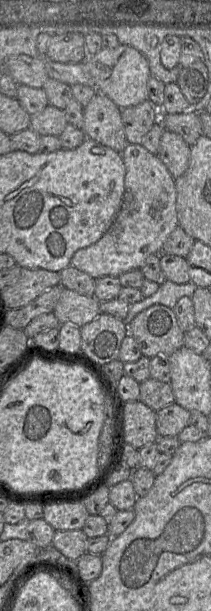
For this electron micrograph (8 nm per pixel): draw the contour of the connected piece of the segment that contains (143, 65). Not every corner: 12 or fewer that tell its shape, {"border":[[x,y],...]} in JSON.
{"border":[[122,44],[87,53],[98,93],[120,109],[148,100],[146,57]]}

